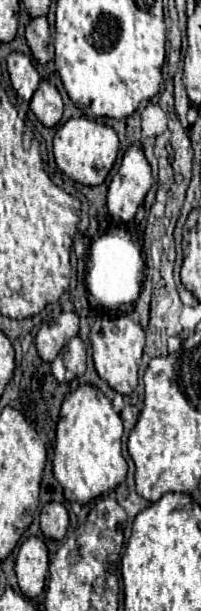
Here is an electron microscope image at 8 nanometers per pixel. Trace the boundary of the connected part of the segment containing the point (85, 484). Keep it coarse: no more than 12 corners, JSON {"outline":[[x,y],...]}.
{"outline":[[94,385],[58,415],[52,471],[68,501],[126,479],[122,417]]}

